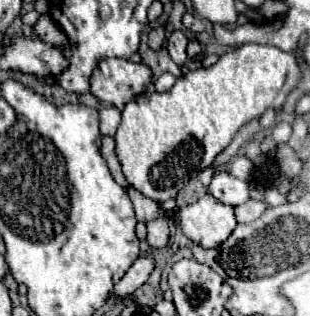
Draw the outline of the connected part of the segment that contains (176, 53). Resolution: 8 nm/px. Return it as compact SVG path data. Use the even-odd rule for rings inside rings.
M173 30L171 36L167 38L167 50L171 54L171 58L183 66L187 62L187 54L185 54L185 46L187 46L187 38L181 30Z

